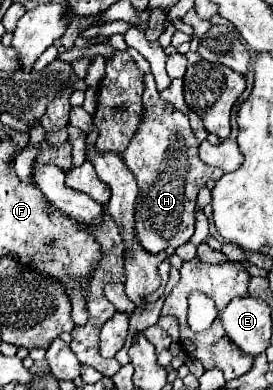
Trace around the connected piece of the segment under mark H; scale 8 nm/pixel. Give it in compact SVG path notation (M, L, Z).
M146 73L144 85L140 129L134 133L122 159L134 173L140 189L140 197L136 199L138 239L148 253L158 253L168 247L180 247L192 237L196 195L208 181L216 181L222 171L208 167L198 159L200 141L192 133L188 117L160 99L152 73Z

